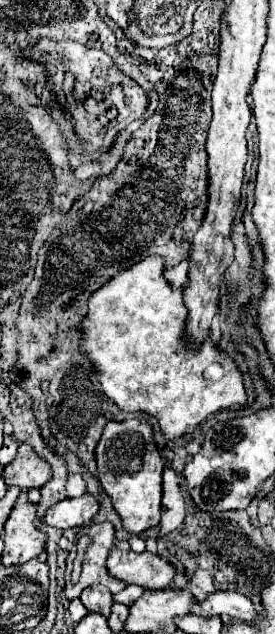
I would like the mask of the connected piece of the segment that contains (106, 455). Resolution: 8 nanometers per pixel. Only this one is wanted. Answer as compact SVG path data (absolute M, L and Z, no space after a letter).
M130 418L122 422L108 422L96 446L98 480L108 492L114 510L120 514L128 532L140 534L160 522L162 512L162 458L154 442L152 426L144 420Z

